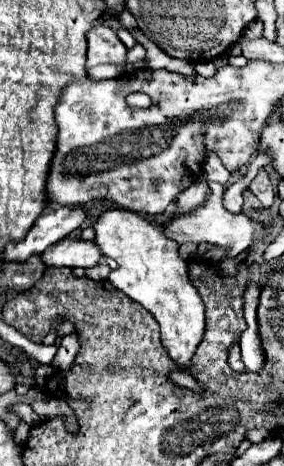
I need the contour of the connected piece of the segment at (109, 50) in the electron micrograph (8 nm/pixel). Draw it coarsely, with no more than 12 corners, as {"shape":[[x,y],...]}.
{"shape":[[105,25],[87,33],[87,65],[125,65],[127,47]]}

